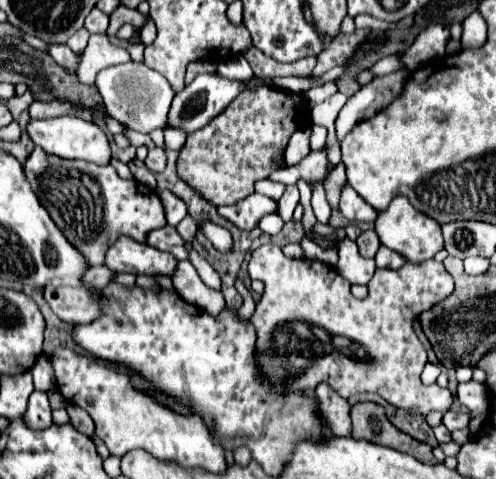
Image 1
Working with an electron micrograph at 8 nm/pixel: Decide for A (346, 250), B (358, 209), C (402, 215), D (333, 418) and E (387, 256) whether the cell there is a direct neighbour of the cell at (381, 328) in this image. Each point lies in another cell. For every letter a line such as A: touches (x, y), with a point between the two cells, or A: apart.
A: touches (343, 275)
B: apart
C: touches (419, 263)
D: touches (332, 387)
E: touches (392, 268)

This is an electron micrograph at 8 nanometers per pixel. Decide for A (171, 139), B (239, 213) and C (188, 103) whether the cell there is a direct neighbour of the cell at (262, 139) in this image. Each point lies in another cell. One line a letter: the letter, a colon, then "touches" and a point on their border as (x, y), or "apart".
A: touches (184, 144)
B: touches (236, 202)
C: touches (225, 107)

